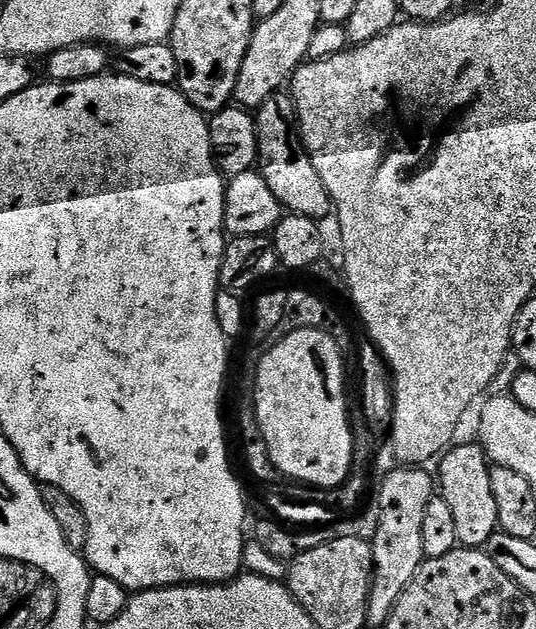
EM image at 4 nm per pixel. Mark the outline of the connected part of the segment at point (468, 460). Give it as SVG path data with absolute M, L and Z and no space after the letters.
M472 441L444 451L438 463L437 491L445 505L449 505L449 510L453 512L453 522L460 544L464 547L486 548L489 537L495 534L499 525L487 454L478 442Z

